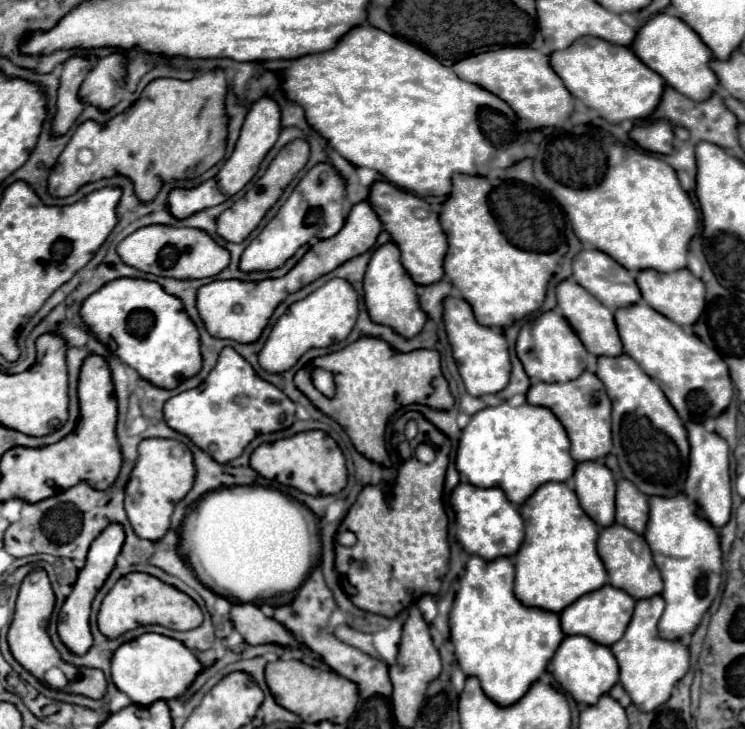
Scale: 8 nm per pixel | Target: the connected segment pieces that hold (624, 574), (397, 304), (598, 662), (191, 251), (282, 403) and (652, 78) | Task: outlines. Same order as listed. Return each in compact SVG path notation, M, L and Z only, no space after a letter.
M622 525L606 527L606 529L602 529L602 533L598 537L598 555L602 557L602 561L606 565L612 587L624 589L634 599L648 599L648 597L662 593L660 571L656 569L650 547L642 535L630 531Z
M388 241L382 247L378 247L368 263L366 275L364 275L364 301L370 313L370 319L382 325L392 327L396 333L404 335L406 339L414 337L424 323L428 321L428 315L422 311L416 295L416 283L404 269L400 261L400 249L396 243Z
M582 635L564 637L558 651L552 657L552 675L566 689L576 703L594 705L604 693L608 693L618 683L618 663L612 651L604 645L598 645Z
M146 225L130 233L120 245L118 255L126 265L132 265L140 271L174 277L174 279L200 279L214 277L230 263L230 253L220 247L206 231L196 227L170 227L170 225Z
M224 347L216 367L210 371L204 383L166 401L164 419L172 429L188 435L218 463L228 463L240 457L244 447L258 433L272 433L290 427L294 421L294 411L294 401L290 401L272 383L258 377L258 373L240 353L236 353L232 347Z
M584 37L560 53L550 53L550 63L576 99L598 111L608 123L616 125L626 119L648 119L656 111L660 93L664 93L666 85L664 79L646 67L632 49L596 37Z

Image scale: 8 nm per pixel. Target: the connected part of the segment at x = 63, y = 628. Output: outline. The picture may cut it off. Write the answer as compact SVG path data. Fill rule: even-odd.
M120 523L108 525L96 537L96 541L90 545L90 551L88 551L88 557L86 557L86 565L78 573L78 579L76 579L76 583L72 587L72 593L68 595L66 603L62 605L60 621L58 621L58 635L64 641L64 645L76 655L84 655L92 647L92 633L90 633L90 623L88 623L88 619L90 619L90 605L92 605L98 589L104 585L106 577L110 575L110 571L114 569L116 557L118 557L122 545L124 545L124 527Z

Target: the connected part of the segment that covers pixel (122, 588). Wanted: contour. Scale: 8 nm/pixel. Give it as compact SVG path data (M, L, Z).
M128 573L110 589L104 597L100 613L98 613L98 627L108 639L116 639L118 635L136 629L140 625L164 625L176 631L190 631L202 623L202 611L192 597L178 591L176 587L148 575L148 573Z

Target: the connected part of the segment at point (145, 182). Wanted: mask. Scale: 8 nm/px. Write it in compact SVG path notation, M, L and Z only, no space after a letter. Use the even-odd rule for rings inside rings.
M212 69L196 75L190 81L180 79L154 79L146 85L140 99L132 103L124 113L114 115L106 123L96 123L92 119L86 119L78 125L76 133L64 147L62 155L58 157L58 165L54 167L54 173L48 177L48 191L52 197L68 197L78 191L78 187L98 181L102 177L110 177L116 173L128 175L134 181L134 189L140 201L152 201L158 191L152 191L152 177L160 177L162 183L174 181L174 179L186 179L196 177L208 171L212 165L216 165L226 151L226 137L228 137L228 115L226 115L226 93L228 93L228 81L226 73L222 69ZM82 149L92 151L92 161L88 165L78 163L78 153Z

